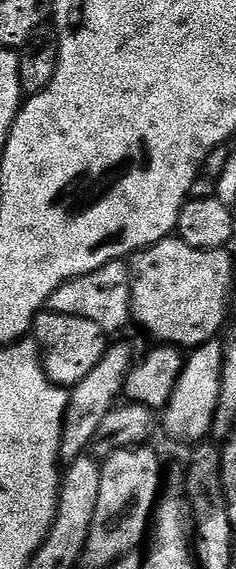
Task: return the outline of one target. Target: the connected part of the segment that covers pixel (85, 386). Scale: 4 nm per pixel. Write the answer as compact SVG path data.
M112 343L101 358L101 362L97 362L97 366L89 370L88 376L81 378L81 382L77 382L74 388L70 389L59 447L59 458L64 465L72 464L75 459L90 449L95 441L97 426L101 426L101 418L105 418L105 414L109 414L120 403L132 367L130 346Z

